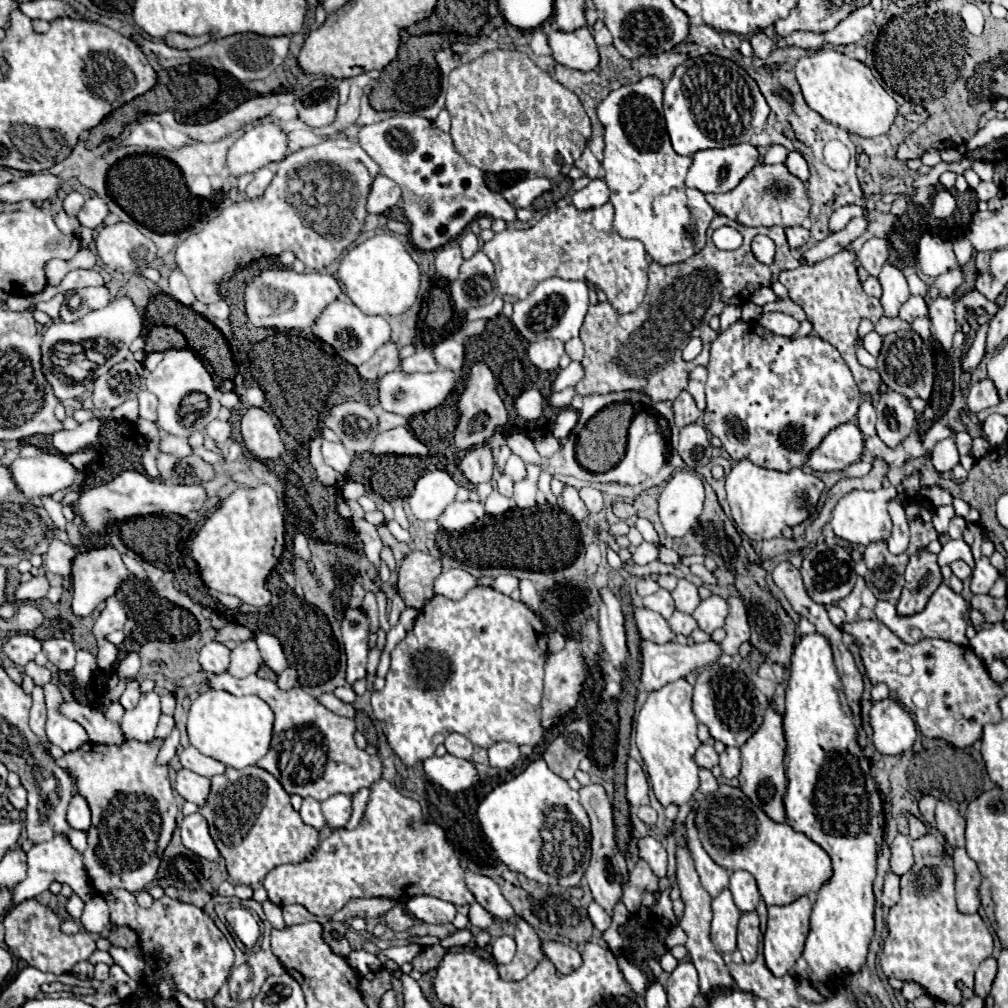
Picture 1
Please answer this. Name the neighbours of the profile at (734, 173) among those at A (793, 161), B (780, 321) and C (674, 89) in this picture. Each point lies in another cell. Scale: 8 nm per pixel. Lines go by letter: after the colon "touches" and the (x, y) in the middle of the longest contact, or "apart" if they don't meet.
A: apart
B: apart
C: touches (720, 147)

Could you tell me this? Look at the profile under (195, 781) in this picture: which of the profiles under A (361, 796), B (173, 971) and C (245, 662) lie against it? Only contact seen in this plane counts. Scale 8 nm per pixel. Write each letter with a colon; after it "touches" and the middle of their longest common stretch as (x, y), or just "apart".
A: apart
B: apart
C: apart

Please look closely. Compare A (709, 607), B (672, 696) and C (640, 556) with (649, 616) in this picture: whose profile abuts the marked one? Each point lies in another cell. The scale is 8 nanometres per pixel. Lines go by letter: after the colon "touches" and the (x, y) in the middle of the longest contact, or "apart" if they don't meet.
A: apart
B: apart
C: apart

